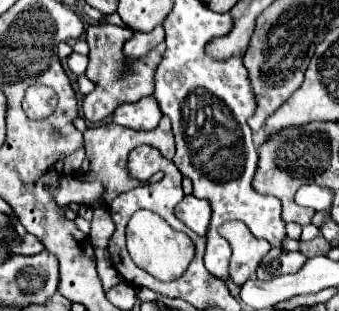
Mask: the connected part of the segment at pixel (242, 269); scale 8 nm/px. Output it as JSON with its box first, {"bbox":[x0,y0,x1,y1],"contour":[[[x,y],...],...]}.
{"bbox":[220,221,270,285],"contour":[[[230,221],[220,231],[232,245],[230,279],[236,285],[244,285],[244,281],[248,281],[256,273],[262,257],[270,251],[270,243],[266,239],[254,237],[242,221]]]}

